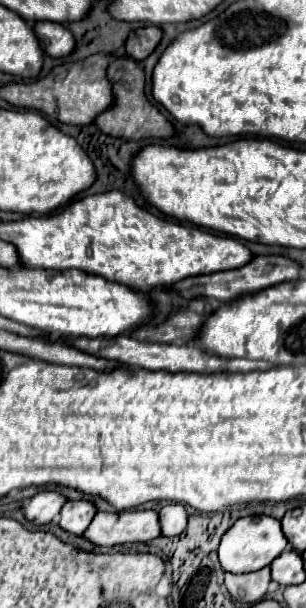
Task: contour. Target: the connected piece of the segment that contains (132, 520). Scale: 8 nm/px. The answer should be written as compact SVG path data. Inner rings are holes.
M154 510L98 512L84 532L84 538L96 546L148 542L158 536L160 524Z

